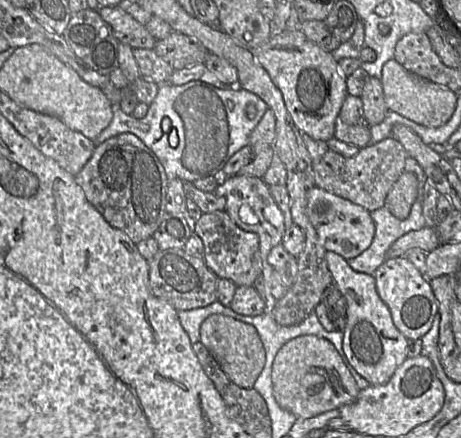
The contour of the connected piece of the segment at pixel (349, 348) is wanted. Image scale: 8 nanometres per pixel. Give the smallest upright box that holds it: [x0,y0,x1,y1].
[325,251,407,385]

